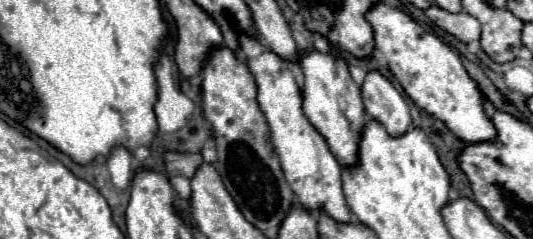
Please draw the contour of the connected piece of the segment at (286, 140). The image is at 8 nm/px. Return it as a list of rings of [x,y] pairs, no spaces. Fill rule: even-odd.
[[[241,34],[239,48],[245,64],[249,66],[255,82],[257,82],[257,102],[261,112],[267,118],[271,130],[271,142],[275,152],[279,154],[283,174],[295,192],[301,204],[307,204],[311,210],[323,208],[335,220],[351,222],[351,212],[347,202],[343,200],[341,180],[339,180],[339,162],[331,154],[325,138],[313,128],[313,124],[303,114],[303,100],[299,92],[299,84],[295,80],[295,66],[293,62],[277,56],[275,52],[267,50],[255,36]]]

